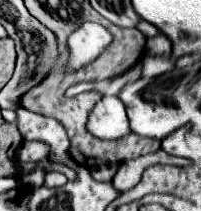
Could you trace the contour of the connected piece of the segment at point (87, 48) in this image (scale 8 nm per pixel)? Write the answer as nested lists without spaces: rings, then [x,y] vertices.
[[[83,23],[67,37],[67,71],[79,71],[81,67],[87,67],[93,63],[113,41],[113,35],[99,23]]]

